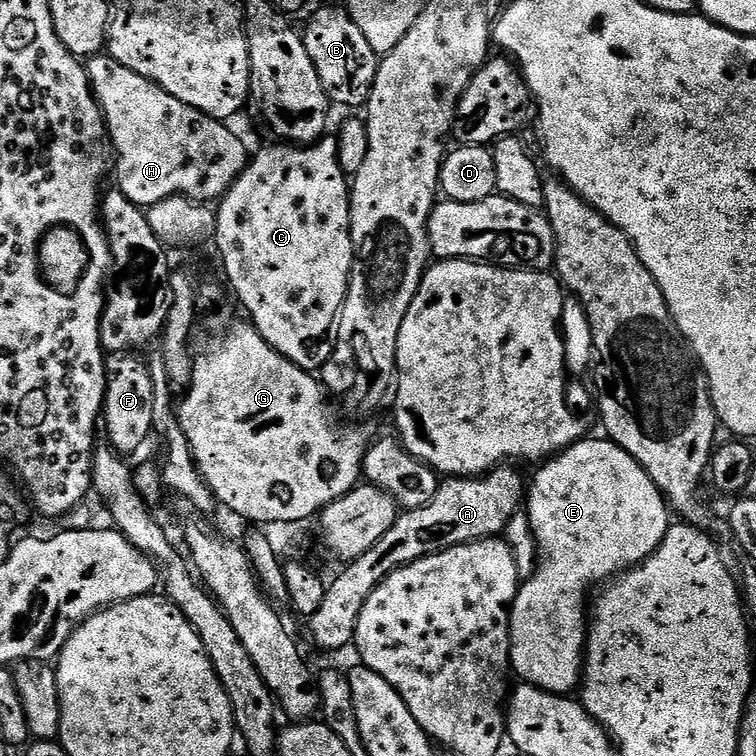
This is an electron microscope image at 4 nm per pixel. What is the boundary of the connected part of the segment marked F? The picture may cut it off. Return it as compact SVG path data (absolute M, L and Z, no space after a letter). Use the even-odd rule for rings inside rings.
M125 350L111 353L106 360L108 385L104 391L102 432L108 435L107 443L110 447L125 458L131 457L131 452L138 451L147 442L148 436L153 435L154 385L147 363L136 356L139 355Z

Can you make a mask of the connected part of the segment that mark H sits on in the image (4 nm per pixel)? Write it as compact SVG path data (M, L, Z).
M97 54L87 61L86 67L88 83L104 112L108 136L112 140L114 164L118 166L117 187L136 205L149 208L172 196L186 196L197 202L219 201L232 187L232 181L248 167L250 151L228 129L225 121L210 118L202 110L174 98L174 94L142 78L142 74L134 74L134 70L122 66L110 55Z

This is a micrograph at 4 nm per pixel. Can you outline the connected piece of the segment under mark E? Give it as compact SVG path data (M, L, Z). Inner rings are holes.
M581 438L575 444L569 446L569 448L565 448L563 452L543 461L537 468L540 469L537 470L536 477L530 480L526 488L526 515L528 524L532 528L532 539L536 541L538 563L535 565L531 575L521 583L516 593L516 601L513 602L510 609L510 619L512 621L510 668L515 675L516 672L520 675L519 679L523 683L532 684L535 688L541 688L547 692L568 694L577 687L582 678L584 650L586 647L586 604L584 608L584 595L587 594L588 587L591 584L598 583L599 580L605 579L604 581L607 581L617 574L623 574L628 569L635 568L636 565L641 564L648 556L651 556L655 552L656 547L664 541L668 533L670 527L670 519L668 520L670 505L664 499L664 494L660 491L660 487L650 478L650 474L646 474L644 467L629 452L622 450L613 440L607 438L601 438L601 440Z

